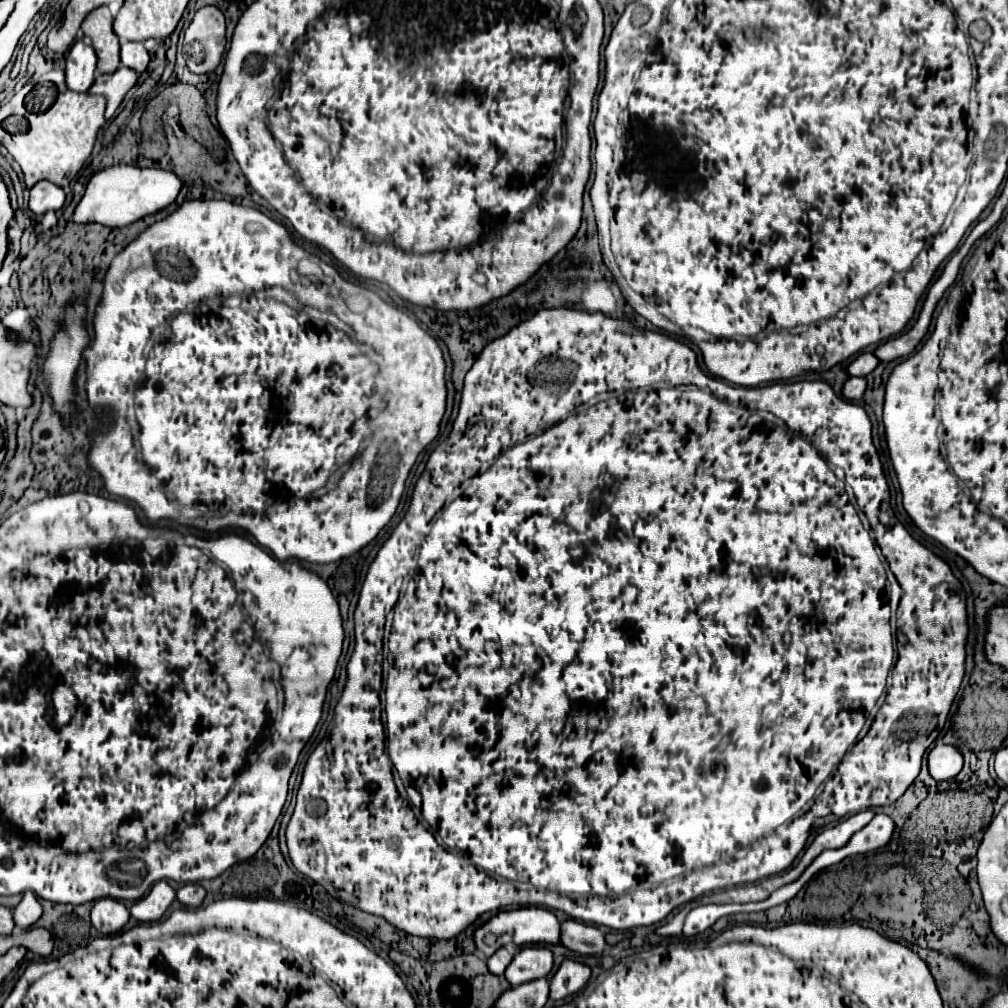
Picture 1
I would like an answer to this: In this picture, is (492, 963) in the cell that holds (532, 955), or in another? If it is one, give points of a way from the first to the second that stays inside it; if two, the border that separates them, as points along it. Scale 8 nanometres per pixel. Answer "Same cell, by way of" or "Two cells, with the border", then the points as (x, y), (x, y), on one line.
Two cells, with the border (504, 975), (505, 970), (509, 967), (509, 964), (511, 963), (511, 960), (513, 960), (514, 956)

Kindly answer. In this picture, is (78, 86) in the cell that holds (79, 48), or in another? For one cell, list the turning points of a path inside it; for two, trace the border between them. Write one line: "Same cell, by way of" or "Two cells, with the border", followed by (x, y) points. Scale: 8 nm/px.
Same cell, by way of (79, 78)

